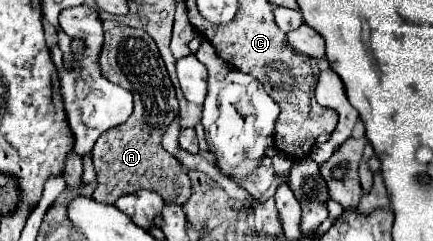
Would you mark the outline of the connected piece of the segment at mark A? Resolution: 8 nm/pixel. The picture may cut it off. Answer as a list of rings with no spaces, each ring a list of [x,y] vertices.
[[[106,20],[104,32],[106,40],[100,54],[102,74],[106,74],[110,82],[132,92],[134,112],[122,126],[102,134],[94,146],[92,160],[98,174],[94,200],[100,204],[114,204],[118,196],[146,188],[158,192],[168,204],[184,204],[190,198],[190,178],[182,170],[182,164],[160,144],[166,126],[180,110],[156,42],[142,28],[132,28],[118,20]]]

